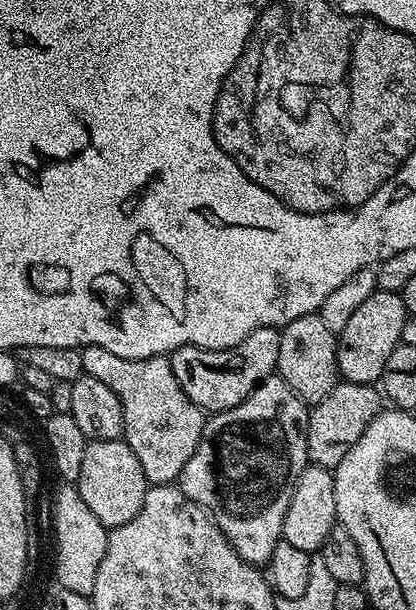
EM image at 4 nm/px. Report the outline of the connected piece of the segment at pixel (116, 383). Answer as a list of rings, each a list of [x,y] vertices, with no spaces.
[[[87,346],[81,349],[83,373],[91,378],[99,378],[119,398],[123,406],[124,441],[131,446],[135,458],[139,458],[139,466],[143,466],[143,474],[150,485],[171,484],[180,477],[183,466],[187,466],[187,458],[195,454],[201,435],[205,429],[206,413],[187,394],[183,394],[183,386],[175,378],[175,370],[171,370],[168,359],[164,356],[152,356],[146,360],[119,358],[119,354],[111,354],[111,350],[103,350],[103,346]]]

